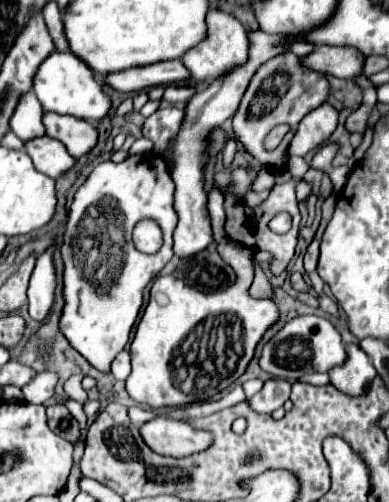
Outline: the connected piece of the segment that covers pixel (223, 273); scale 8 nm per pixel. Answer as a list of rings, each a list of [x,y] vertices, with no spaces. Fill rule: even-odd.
[[[215,247],[205,249],[195,257],[187,257],[179,261],[175,269],[175,277],[179,277],[181,281],[187,281],[187,285],[203,293],[223,291],[229,285],[233,285],[237,279],[235,271],[219,257]]]

